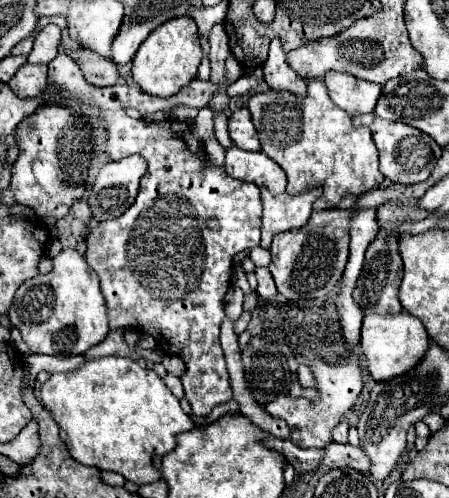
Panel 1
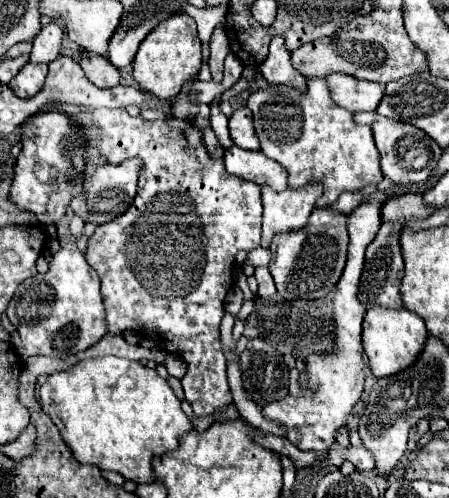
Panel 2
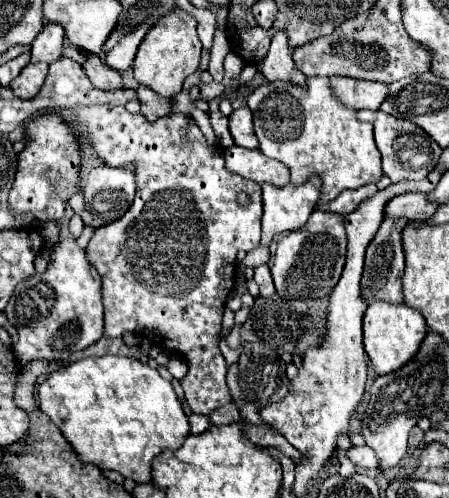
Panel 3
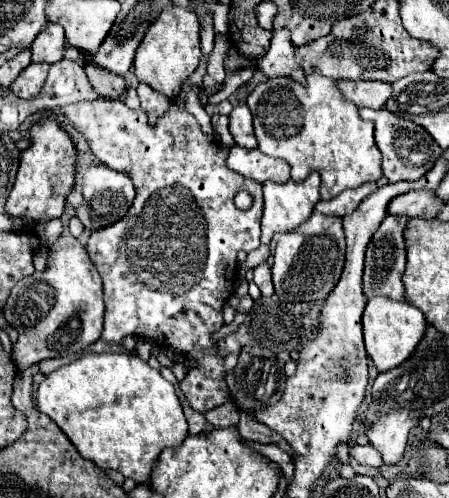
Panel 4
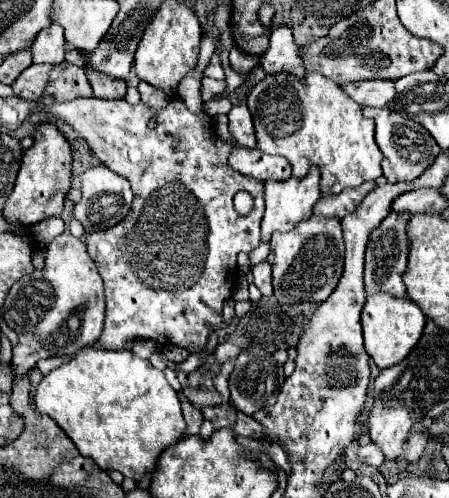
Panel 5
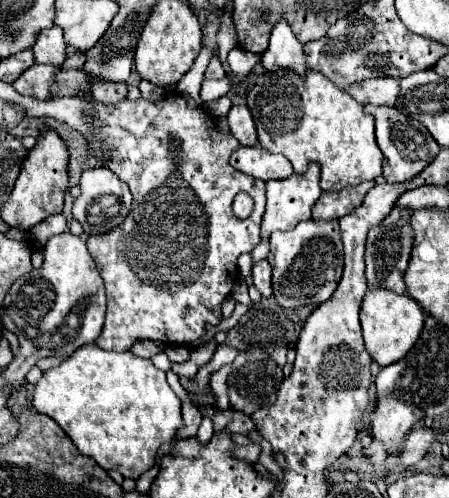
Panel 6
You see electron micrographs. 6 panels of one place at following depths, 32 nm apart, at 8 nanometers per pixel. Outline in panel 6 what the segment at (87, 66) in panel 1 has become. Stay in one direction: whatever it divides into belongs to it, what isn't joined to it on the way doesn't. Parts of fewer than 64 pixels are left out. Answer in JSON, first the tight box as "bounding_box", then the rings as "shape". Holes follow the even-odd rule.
{"bounding_box":[92,80,126,102],"shape":[[[94,80],[92,96],[100,102],[122,102],[126,98],[126,84],[108,84],[104,80]]]}

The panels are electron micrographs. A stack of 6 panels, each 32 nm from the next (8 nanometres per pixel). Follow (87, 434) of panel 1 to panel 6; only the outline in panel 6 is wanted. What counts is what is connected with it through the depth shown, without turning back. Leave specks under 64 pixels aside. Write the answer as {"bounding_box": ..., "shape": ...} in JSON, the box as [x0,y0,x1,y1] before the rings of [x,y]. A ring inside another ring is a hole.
{"bounding_box":[32,344,184,480],"shape":[[[96,344],[78,348],[60,366],[44,372],[40,382],[34,386],[32,404],[40,414],[54,418],[68,438],[76,444],[80,454],[90,456],[104,470],[118,470],[124,478],[138,480],[140,474],[154,466],[154,458],[162,444],[170,444],[176,432],[184,426],[180,414],[180,398],[166,382],[166,374],[146,358],[128,352],[106,352]]]}

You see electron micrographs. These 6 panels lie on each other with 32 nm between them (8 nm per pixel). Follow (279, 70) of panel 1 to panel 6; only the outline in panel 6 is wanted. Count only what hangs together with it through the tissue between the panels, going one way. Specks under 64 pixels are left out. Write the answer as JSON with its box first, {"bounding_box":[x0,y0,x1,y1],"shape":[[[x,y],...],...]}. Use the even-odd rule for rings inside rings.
{"bounding_box":[262,18,306,76],"shape":[[[282,18],[270,36],[270,46],[262,54],[262,66],[266,70],[286,68],[296,72],[298,76],[306,74],[306,54],[302,44],[296,40],[290,24]]]}

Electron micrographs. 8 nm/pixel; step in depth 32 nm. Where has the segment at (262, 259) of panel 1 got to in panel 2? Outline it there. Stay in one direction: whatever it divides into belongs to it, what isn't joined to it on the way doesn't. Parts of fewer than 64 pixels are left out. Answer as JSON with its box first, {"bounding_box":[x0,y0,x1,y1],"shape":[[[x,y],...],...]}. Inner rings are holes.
{"bounding_box":[246,248,270,266],"shape":[[[268,248],[250,250],[246,260],[248,260],[252,266],[268,266],[268,262],[270,262],[270,250],[268,250]]]}

